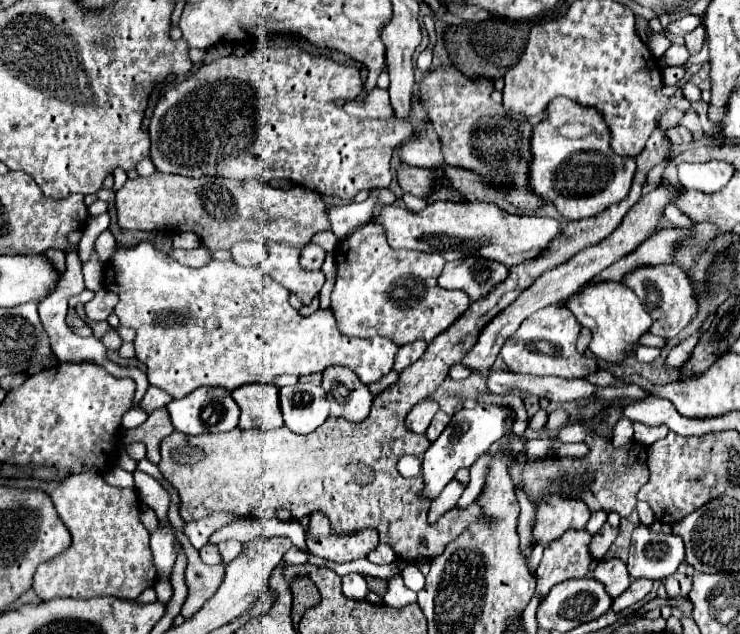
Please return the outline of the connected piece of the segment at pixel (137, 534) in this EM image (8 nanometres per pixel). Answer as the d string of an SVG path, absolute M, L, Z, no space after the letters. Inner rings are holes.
M83 472L73 474L63 480L55 492L51 492L53 504L69 528L73 536L73 544L53 560L43 562L35 576L33 576L33 590L41 602L49 602L55 598L75 598L75 600L89 600L99 596L111 596L119 600L135 600L145 588L153 586L155 582L155 566L149 545L150 533L139 520L139 500L133 488L115 488L109 486L103 474L97 472Z

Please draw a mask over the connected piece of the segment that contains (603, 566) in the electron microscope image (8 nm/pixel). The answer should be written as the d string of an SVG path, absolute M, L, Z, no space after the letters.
M609 558L609 560L601 560L595 570L593 576L605 584L607 592L611 592L613 598L617 598L619 594L623 594L629 586L631 586L631 576L627 572L627 564L621 558Z

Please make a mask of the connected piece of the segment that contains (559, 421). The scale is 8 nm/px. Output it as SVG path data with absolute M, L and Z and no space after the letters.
M557 408L549 414L549 420L547 420L547 428L559 428L559 426L565 426L569 422L569 412L563 410L563 408Z

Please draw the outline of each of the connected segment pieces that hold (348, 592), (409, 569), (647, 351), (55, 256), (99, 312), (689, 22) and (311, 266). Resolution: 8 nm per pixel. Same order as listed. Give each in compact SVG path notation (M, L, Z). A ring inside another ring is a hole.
M347 574L343 576L343 594L351 600L363 600L369 588L361 574Z
M409 564L403 569L402 577L405 586L407 586L409 590L413 590L413 592L423 590L423 586L425 586L425 578L423 578L423 574L421 574L421 571L417 565Z
M639 346L635 356L637 356L639 362L653 362L659 356L659 348L655 348L655 346Z
M49 249L45 253L46 257L52 262L53 266L60 274L66 270L65 253L60 250Z
M101 288L95 294L95 298L85 304L85 312L91 320L107 320L107 316L113 312L115 304L117 304L117 294L107 288Z
M683 16L683 18L675 20L675 22L671 22L669 26L665 26L663 32L671 32L673 36L685 36L691 30L695 30L699 24L701 24L699 16Z
M307 244L307 248L301 250L301 266L307 270L321 270L323 260L325 260L325 250L315 244Z

